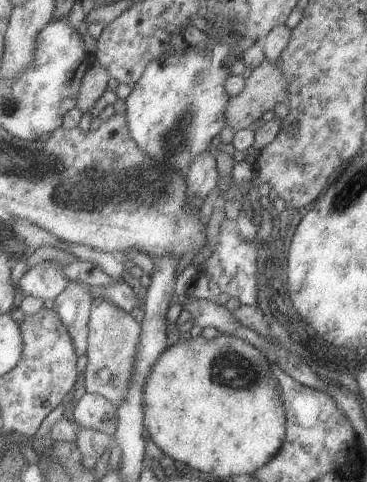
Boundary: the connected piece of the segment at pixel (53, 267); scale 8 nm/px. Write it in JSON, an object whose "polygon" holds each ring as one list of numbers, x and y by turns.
{"polygon":[[53,260,37,264,27,271,17,285,22,298,32,297,48,301,48,299,56,300,61,296,70,283,62,273,63,265,63,262]]}

